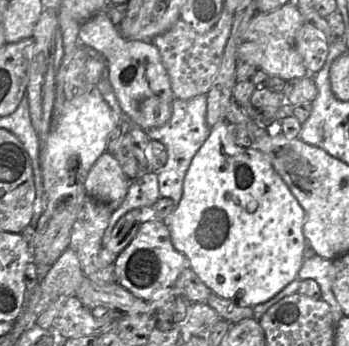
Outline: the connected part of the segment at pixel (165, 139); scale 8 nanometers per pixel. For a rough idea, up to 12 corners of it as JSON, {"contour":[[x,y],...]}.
{"contour":[[207,94],[174,99],[163,126],[144,130],[167,162],[159,195],[180,202],[192,159],[210,135]]}

